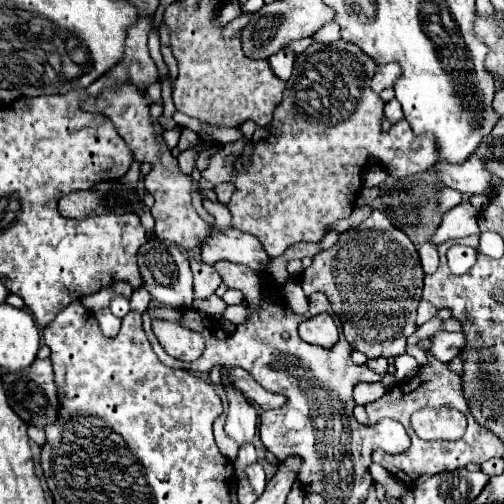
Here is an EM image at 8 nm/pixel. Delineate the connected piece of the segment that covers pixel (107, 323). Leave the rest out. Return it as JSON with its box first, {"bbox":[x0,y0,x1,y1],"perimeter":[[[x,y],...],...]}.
{"bbox":[96,308,122,336],"perimeter":[[[102,308],[102,310],[98,310],[98,312],[96,312],[96,318],[98,318],[100,328],[102,328],[102,332],[104,332],[106,336],[112,336],[112,334],[116,334],[116,332],[120,330],[122,318],[114,316],[114,314],[110,312],[110,308]]]}

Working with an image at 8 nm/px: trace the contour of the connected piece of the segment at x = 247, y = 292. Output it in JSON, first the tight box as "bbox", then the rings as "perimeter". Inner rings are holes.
{"bbox":[216,260,262,308],"perimeter":[[[226,260],[216,262],[216,270],[220,272],[222,280],[228,284],[228,288],[240,290],[248,304],[252,308],[260,308],[260,290],[262,290],[262,280],[258,278],[258,272],[240,264],[232,264]]]}

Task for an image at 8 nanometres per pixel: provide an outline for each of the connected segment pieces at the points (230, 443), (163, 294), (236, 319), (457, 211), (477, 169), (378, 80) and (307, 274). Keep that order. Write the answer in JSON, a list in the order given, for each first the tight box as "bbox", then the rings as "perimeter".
[{"bbox":[214,414,238,460],"perimeter":[[[224,414],[214,422],[214,438],[216,438],[216,444],[218,444],[220,452],[224,456],[228,456],[230,460],[234,460],[238,456],[238,444],[224,432],[224,422],[226,422]]]},{"bbox":[140,246,194,308],"perimeter":[[[170,246],[168,252],[174,256],[174,264],[176,264],[176,272],[178,272],[174,284],[168,284],[168,286],[158,284],[148,266],[140,266],[140,272],[146,280],[148,292],[160,304],[176,306],[176,308],[190,308],[192,300],[194,300],[194,292],[192,292],[192,270],[190,270],[188,258],[180,252],[178,246]]]},{"bbox":[222,306,248,324],"perimeter":[[[226,306],[226,310],[222,312],[222,320],[228,320],[232,324],[242,324],[248,318],[248,308],[246,306]]]},{"bbox":[434,198,478,244],"perimeter":[[[464,198],[460,202],[460,206],[454,206],[452,210],[448,210],[442,218],[440,228],[434,234],[434,240],[438,244],[452,240],[452,238],[460,238],[460,236],[470,236],[470,234],[478,234],[478,224],[476,224],[478,212],[474,210],[474,206]]]},{"bbox":[434,158,492,194],"perimeter":[[[466,158],[462,164],[448,164],[448,162],[436,162],[434,172],[442,180],[444,186],[454,188],[462,194],[486,194],[490,192],[492,174],[486,174],[484,164],[478,158]]]},{"bbox":[370,62,400,92],"perimeter":[[[394,62],[392,64],[384,64],[384,66],[378,66],[370,86],[372,86],[374,92],[382,92],[384,88],[394,86],[396,78],[400,78],[400,66],[396,66]]]},{"bbox":[302,210,424,358],"perimeter":[[[374,210],[368,220],[364,220],[360,226],[350,228],[348,232],[342,232],[338,242],[322,250],[314,256],[314,262],[310,268],[304,270],[302,274],[302,288],[304,292],[324,292],[332,304],[334,314],[340,318],[344,336],[350,342],[352,348],[360,350],[368,358],[396,358],[404,354],[406,340],[416,332],[416,310],[418,302],[422,298],[422,286],[424,286],[424,272],[422,264],[418,264],[414,256],[418,256],[416,246],[412,240],[392,226],[392,222],[380,212]]]}]

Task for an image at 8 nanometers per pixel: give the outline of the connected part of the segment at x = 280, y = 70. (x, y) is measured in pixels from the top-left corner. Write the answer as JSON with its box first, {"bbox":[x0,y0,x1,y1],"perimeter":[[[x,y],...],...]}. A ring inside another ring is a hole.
{"bbox":[268,50,296,80],"perimeter":[[[280,50],[276,52],[274,56],[268,58],[268,64],[272,68],[272,72],[280,78],[280,80],[288,80],[290,78],[290,70],[294,66],[294,60],[296,56],[292,52],[286,52],[286,50]]]}

